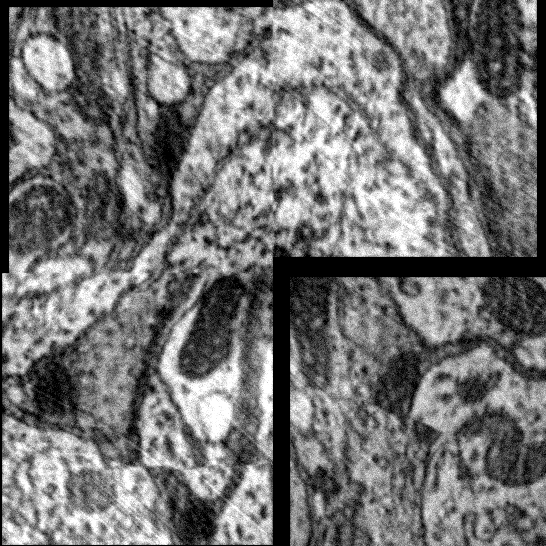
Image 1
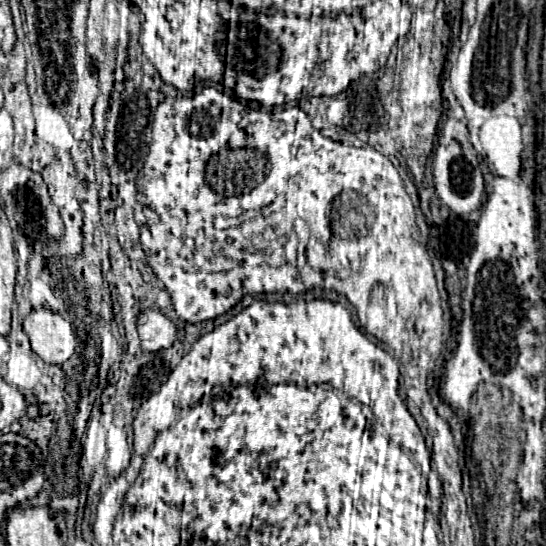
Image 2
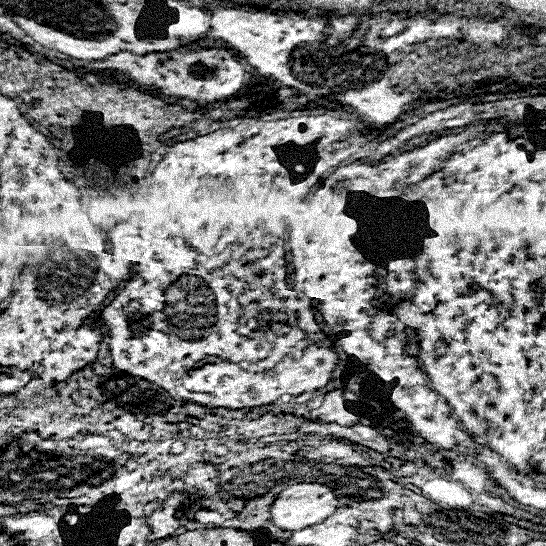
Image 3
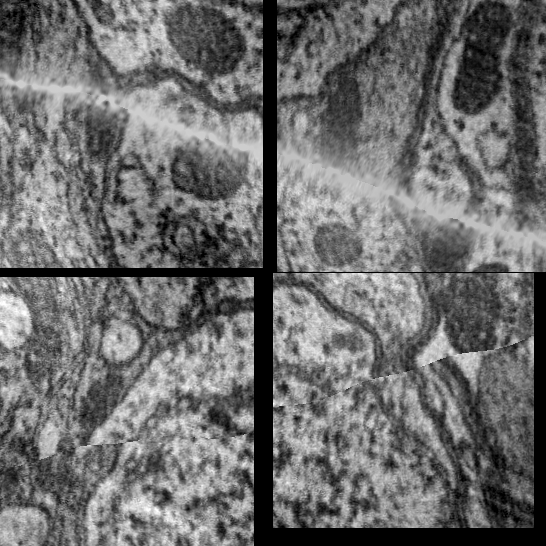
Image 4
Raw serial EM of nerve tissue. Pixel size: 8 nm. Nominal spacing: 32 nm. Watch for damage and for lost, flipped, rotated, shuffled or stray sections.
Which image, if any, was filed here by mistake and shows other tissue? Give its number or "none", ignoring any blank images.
none

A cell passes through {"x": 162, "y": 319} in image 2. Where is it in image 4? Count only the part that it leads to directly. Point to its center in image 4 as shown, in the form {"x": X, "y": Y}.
{"x": 122, "y": 341}

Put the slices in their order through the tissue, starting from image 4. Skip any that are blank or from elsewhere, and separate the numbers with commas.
4, 1, 3, 2

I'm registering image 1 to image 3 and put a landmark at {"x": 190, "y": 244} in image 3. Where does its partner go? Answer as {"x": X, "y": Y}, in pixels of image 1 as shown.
{"x": 34, "y": 456}

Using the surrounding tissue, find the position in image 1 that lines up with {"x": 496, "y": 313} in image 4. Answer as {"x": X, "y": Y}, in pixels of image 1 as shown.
{"x": 521, "y": 60}

